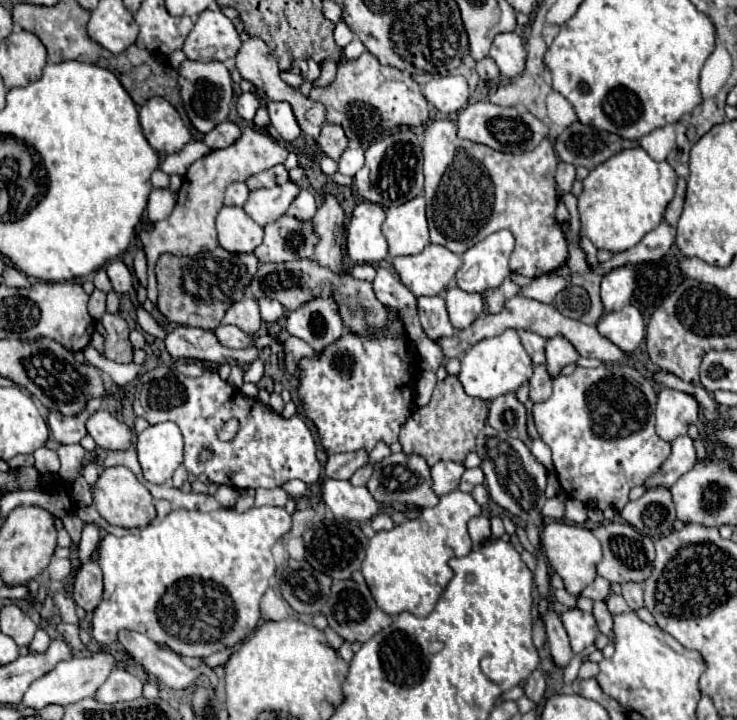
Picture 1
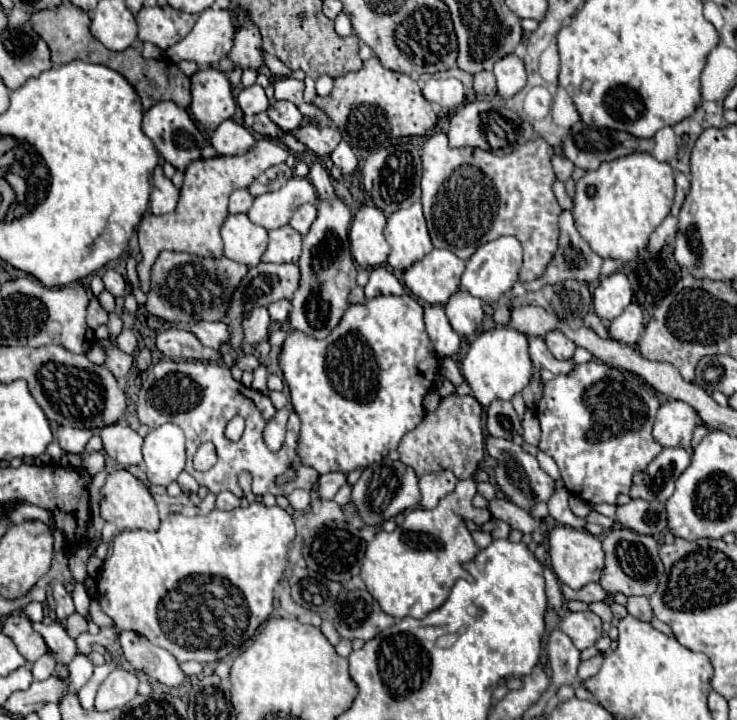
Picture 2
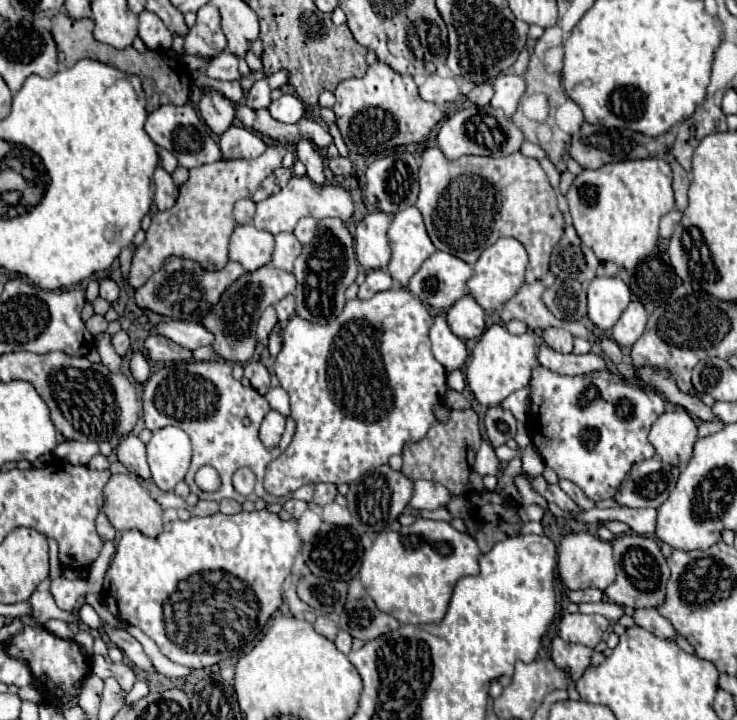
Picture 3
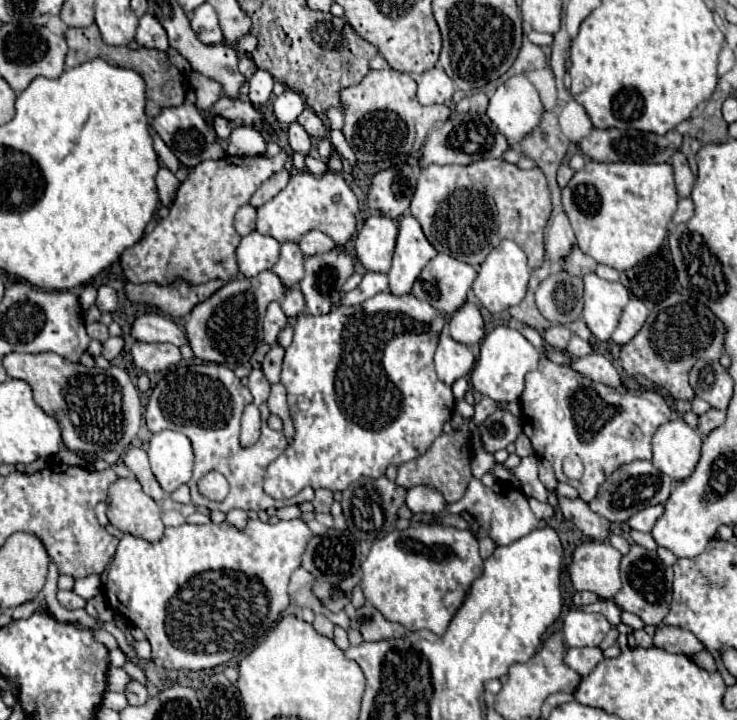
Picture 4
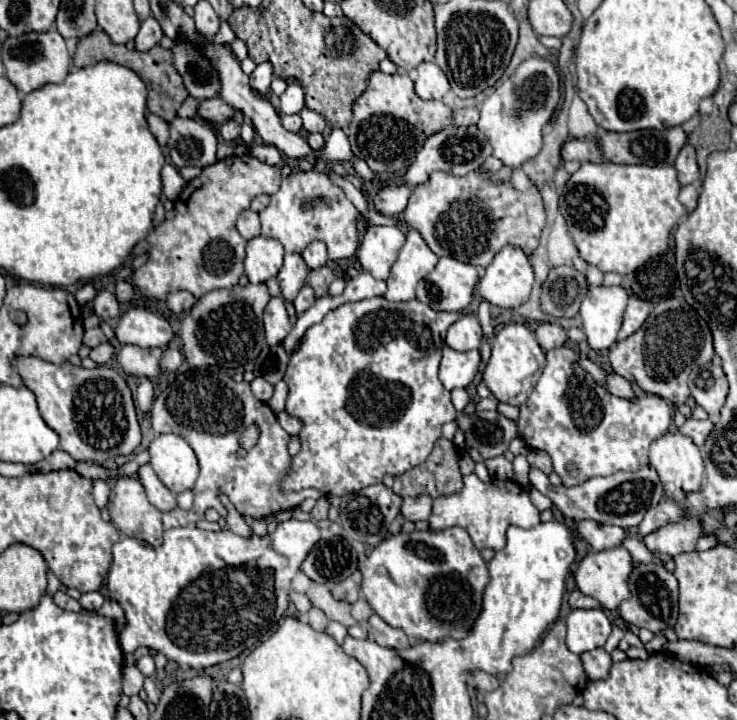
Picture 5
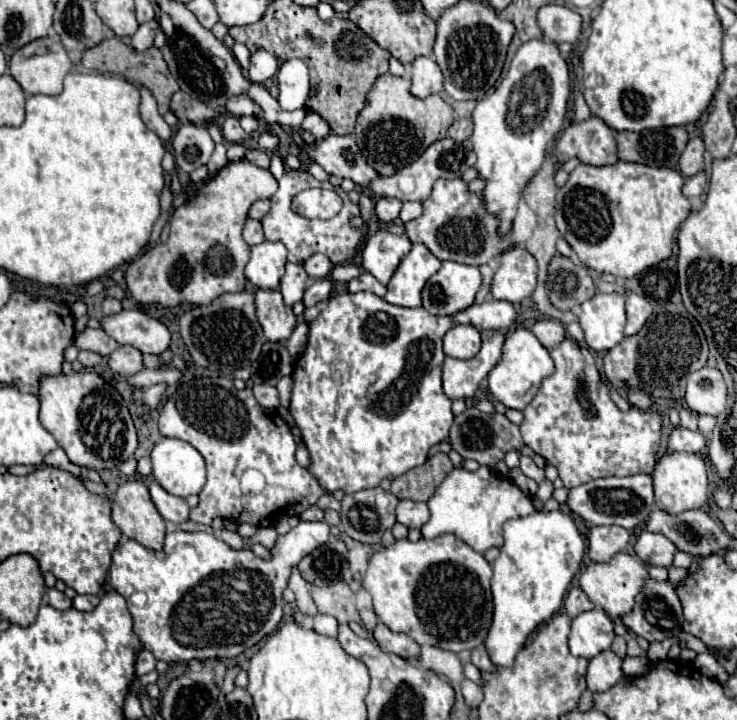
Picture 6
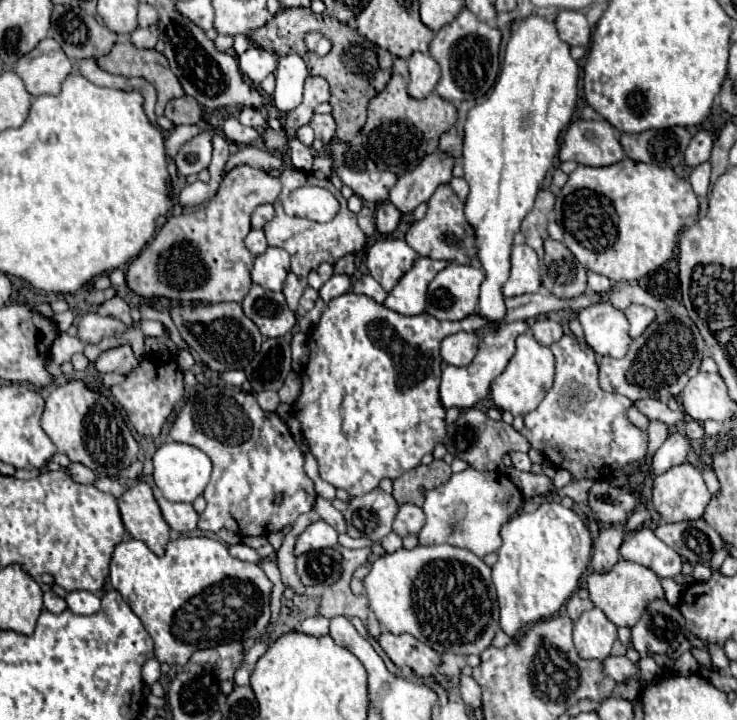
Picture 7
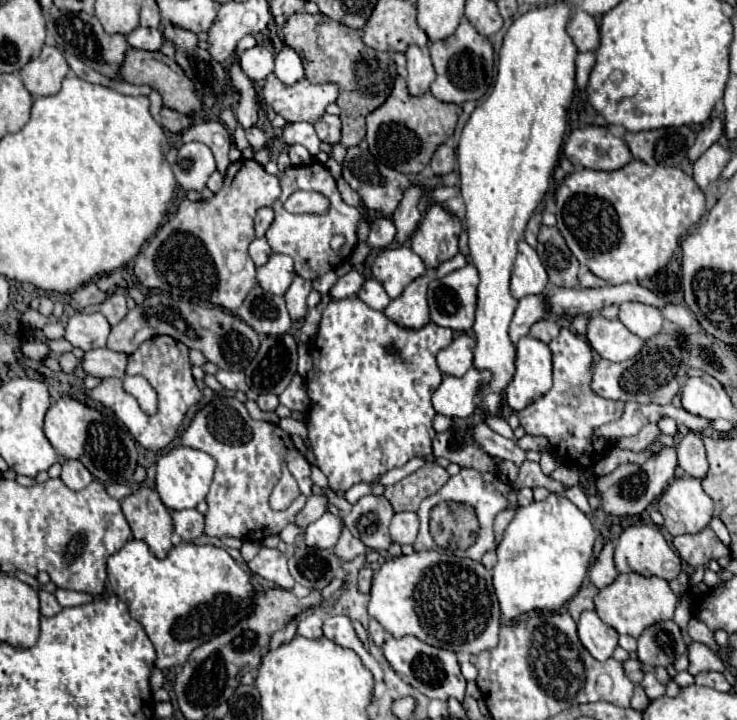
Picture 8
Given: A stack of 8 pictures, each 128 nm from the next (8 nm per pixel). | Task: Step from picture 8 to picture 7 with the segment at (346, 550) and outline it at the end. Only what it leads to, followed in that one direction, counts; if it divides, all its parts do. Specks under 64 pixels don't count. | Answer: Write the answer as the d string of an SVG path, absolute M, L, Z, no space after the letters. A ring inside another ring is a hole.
M316 498L314 510L320 514L320 518L322 518L322 520L326 520L328 524L332 524L340 534L344 534L344 532L346 532L346 522L344 522L342 512L338 512L330 502L326 502L324 498Z

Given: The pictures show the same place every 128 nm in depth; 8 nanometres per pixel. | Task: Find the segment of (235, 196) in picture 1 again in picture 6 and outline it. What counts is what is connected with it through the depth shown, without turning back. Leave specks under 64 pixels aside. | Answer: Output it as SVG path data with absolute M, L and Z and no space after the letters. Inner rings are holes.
M248 218L246 226L244 226L244 240L248 246L256 246L264 240L264 232L262 232L262 224L258 220Z

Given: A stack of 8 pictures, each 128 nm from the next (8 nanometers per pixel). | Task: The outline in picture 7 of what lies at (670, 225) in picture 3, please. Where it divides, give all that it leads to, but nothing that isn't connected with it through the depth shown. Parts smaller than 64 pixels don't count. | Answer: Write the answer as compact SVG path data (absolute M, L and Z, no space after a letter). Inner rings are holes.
M702 162L698 164L692 174L690 174L690 184L692 184L692 190L700 196L700 198L706 198L708 194L708 184L710 184L710 162Z

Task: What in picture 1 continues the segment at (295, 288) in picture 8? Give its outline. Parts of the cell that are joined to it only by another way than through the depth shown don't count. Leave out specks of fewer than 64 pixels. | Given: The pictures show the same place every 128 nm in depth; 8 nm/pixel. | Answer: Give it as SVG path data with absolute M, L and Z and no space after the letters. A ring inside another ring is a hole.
M282 216L264 228L264 242L254 252L260 262L288 262L310 258L318 236L312 232L312 222L302 222Z

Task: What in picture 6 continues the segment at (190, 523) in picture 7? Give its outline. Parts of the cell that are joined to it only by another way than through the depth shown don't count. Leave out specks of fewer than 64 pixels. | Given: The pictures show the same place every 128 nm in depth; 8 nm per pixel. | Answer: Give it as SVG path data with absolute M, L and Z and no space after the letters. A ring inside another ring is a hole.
M158 482L150 484L150 496L152 496L152 502L154 502L154 506L158 508L158 512L162 514L164 520L170 520L174 524L182 524L182 522L188 520L190 506L186 504L184 498L168 494Z

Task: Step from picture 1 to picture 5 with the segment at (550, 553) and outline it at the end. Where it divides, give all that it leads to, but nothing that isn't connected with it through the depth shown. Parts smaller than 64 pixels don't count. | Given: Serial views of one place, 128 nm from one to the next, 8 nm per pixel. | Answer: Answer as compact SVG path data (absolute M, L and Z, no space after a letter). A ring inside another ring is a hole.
M618 546L614 550L604 550L604 552L588 554L580 562L574 578L576 578L576 584L578 584L582 594L596 598L600 602L600 606L606 608L606 610L616 610L620 606L620 602L630 598L628 578L632 574L632 570L634 570L634 560L632 560L630 552L626 548L622 548L622 546Z

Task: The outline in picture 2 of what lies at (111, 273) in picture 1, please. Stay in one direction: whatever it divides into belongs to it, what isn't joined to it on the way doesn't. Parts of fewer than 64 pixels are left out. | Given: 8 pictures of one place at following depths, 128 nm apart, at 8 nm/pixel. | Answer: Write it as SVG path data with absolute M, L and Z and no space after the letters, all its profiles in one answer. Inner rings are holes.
M106 270L104 276L102 276L102 280L104 280L104 288L106 288L110 294L114 294L114 296L124 296L126 280L124 280L118 272Z

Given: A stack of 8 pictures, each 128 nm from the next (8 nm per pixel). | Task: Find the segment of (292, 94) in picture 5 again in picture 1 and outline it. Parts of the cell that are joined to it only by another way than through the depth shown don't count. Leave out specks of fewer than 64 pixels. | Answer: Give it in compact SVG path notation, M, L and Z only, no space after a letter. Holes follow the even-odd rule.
M264 98L264 102L266 102L268 114L270 114L270 122L280 132L280 136L286 142L296 140L300 136L300 126L296 122L292 106L288 102L274 102L274 100L268 100L268 98Z

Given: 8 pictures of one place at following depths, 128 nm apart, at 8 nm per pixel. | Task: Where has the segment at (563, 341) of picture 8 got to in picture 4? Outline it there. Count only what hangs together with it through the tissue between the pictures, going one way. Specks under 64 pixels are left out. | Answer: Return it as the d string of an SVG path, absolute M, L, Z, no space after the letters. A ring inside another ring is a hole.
M540 358L538 370L526 376L520 404L524 434L530 438L534 452L546 458L554 466L558 482L568 482L576 488L584 502L594 498L606 474L614 472L618 466L634 460L650 460L650 438L672 418L668 400L652 388L628 390L624 386L602 386L570 366L558 366L548 358ZM598 398L602 398L600 404L596 404ZM568 454L576 454L584 462L586 470L580 480L568 480L562 472L562 460Z

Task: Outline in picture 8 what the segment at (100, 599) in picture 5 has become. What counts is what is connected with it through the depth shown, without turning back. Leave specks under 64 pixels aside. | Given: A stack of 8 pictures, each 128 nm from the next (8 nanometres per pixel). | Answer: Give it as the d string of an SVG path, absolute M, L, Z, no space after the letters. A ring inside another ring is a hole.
M56 588L56 590L54 590L54 596L56 596L56 600L58 600L60 606L80 606L80 604L92 602L92 596L90 596L90 594L72 592L72 590L62 590L62 588Z

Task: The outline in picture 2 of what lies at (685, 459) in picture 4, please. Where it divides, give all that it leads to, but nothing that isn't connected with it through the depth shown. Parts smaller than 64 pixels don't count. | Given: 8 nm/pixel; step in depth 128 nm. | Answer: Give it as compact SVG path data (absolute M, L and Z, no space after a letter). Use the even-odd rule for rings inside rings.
M666 402L658 408L652 436L662 448L680 446L684 450L692 450L690 440L696 428L698 414L692 406L684 402Z

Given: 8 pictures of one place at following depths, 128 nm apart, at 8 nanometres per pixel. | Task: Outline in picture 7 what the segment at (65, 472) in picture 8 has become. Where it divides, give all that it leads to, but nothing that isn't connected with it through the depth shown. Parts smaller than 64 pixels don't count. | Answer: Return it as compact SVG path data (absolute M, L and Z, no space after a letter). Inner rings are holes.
M70 462L70 466L68 466L68 474L70 474L70 470L74 470L74 480L76 482L80 482L80 484L92 484L94 480L96 480L96 476L94 476L94 472L90 470L90 468L86 468L84 464L72 464Z

